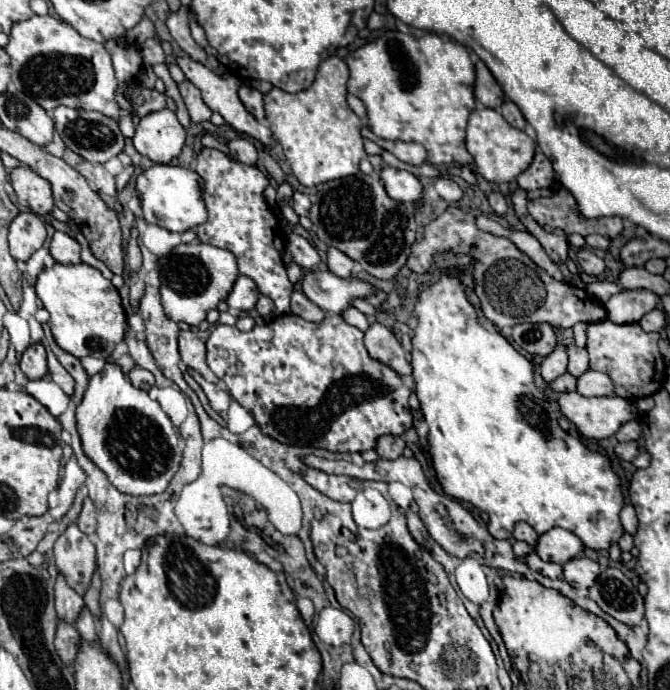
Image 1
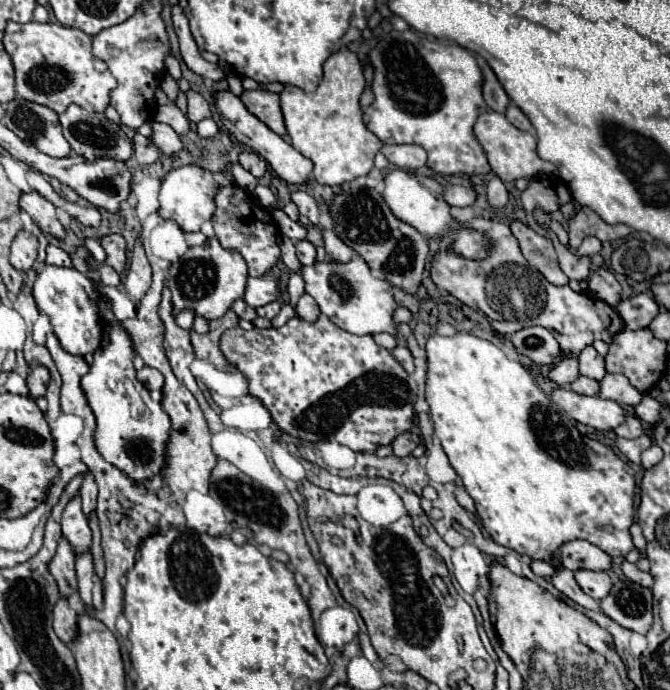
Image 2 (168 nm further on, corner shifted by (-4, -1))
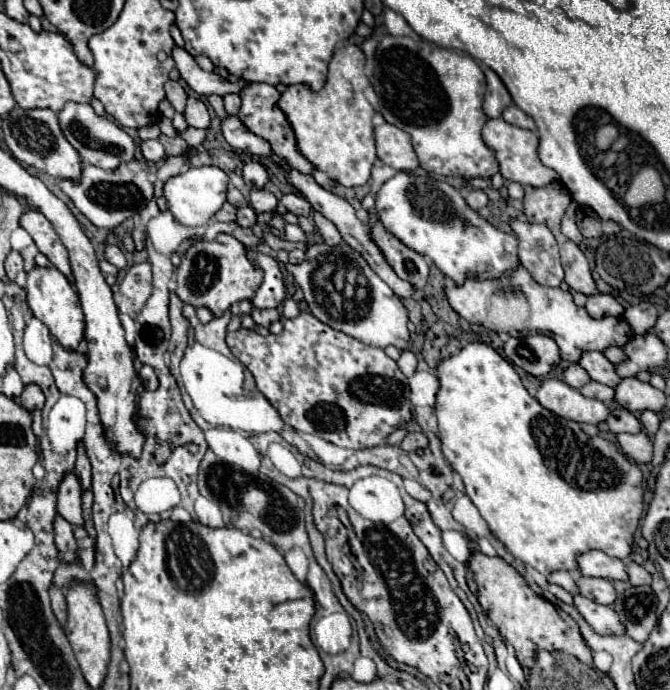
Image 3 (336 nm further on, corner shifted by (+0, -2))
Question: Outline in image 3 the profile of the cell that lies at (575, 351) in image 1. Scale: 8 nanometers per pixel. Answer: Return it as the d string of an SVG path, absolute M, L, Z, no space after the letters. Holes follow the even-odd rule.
M585 351L579 359L579 365L589 373L589 377L597 383L605 383L609 387L615 387L619 383L619 375L615 373L615 367L601 351Z

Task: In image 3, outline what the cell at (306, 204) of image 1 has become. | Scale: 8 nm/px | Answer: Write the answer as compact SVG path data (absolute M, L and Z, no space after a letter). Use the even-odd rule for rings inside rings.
M299 193L283 195L283 197L281 197L281 205L283 205L287 211L291 211L291 213L295 213L295 215L299 215L299 217L309 217L309 215L311 215L311 205L309 205L309 201L307 201L303 195L299 195Z

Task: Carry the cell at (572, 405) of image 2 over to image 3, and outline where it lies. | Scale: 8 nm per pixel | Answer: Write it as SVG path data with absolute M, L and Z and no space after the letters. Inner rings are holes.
M545 379L535 399L555 415L577 423L597 425L609 417L609 409L603 401L587 399L577 389L557 379Z

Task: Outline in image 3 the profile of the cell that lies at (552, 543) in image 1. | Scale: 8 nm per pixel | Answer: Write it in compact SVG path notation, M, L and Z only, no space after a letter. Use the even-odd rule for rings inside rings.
M587 551L577 557L579 573L587 577L603 577L603 579L627 579L625 565L621 559L609 557L603 551Z

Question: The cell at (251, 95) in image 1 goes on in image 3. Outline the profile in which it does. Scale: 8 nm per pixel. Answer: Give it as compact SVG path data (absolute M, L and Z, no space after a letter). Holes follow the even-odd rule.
M251 83L251 85L245 87L239 95L241 95L239 119L249 127L249 131L253 131L255 135L267 139L267 141L271 143L273 153L279 155L279 157L283 157L289 165L293 165L293 167L299 169L301 173L311 173L311 171L313 171L313 165L297 151L293 129L291 129L289 121L285 119L285 115L281 113L281 109L277 107L279 91L277 91L273 85L267 85L267 83Z

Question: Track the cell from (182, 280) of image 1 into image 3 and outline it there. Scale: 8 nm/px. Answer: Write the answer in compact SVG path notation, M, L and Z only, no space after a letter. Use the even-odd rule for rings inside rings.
M219 233L213 241L197 239L187 249L181 265L177 267L179 287L175 293L183 303L189 303L193 307L207 307L215 317L221 317L231 307L231 303L251 299L261 279L263 277L259 269L255 269L245 255L243 243L227 233Z

